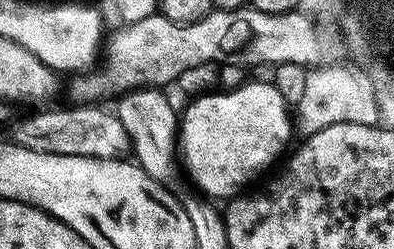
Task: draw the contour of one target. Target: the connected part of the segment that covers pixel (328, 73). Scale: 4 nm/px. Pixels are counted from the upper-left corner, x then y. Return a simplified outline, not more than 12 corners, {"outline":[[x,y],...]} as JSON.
{"outline":[[343,65],[310,70],[295,105],[305,135],[377,122],[372,85]]}

